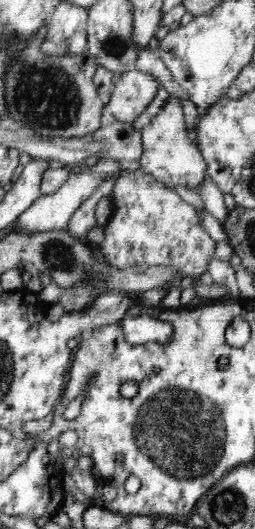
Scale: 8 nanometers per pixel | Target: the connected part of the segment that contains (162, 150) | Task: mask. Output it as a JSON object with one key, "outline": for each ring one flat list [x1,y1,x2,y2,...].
{"outline":[[169,93,161,110,140,132,143,146,143,153,138,159,140,169,167,187,183,185,200,193,200,187,207,176,207,164,197,143,187,130,183,100]]}

